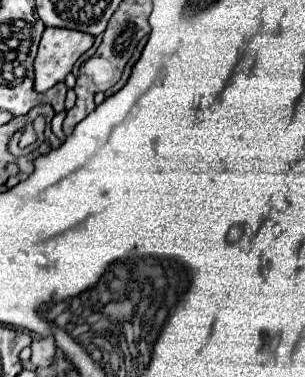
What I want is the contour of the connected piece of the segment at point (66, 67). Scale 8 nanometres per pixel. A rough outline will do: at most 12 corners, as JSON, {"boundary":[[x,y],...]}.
{"boundary":[[46,28],[34,60],[34,90],[64,82],[94,38]]}

